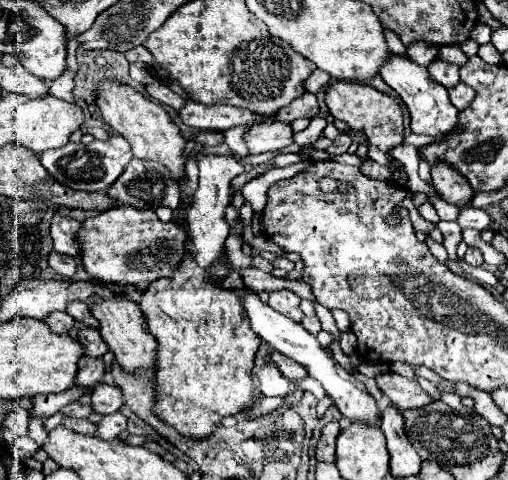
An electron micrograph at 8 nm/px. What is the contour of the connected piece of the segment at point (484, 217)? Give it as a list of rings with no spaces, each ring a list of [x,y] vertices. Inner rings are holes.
[[[466,206],[466,208],[462,208],[456,222],[460,224],[460,228],[484,230],[484,228],[488,228],[488,224],[490,224],[490,216],[488,216],[484,210],[480,210],[480,208]]]

